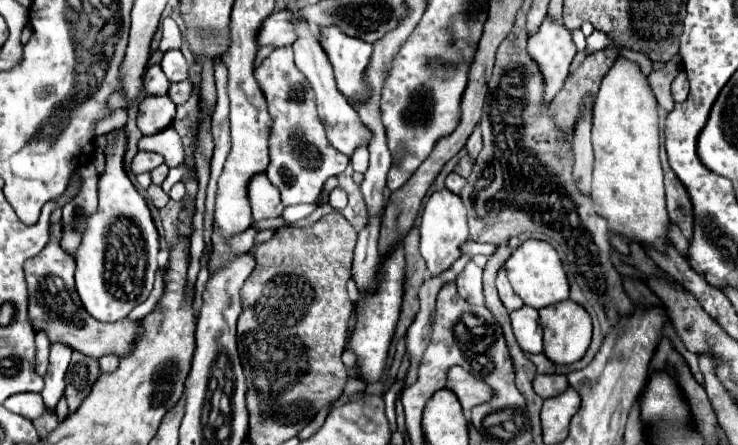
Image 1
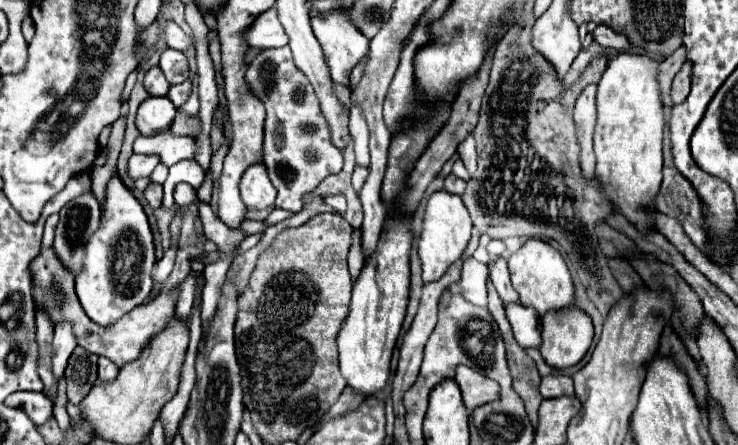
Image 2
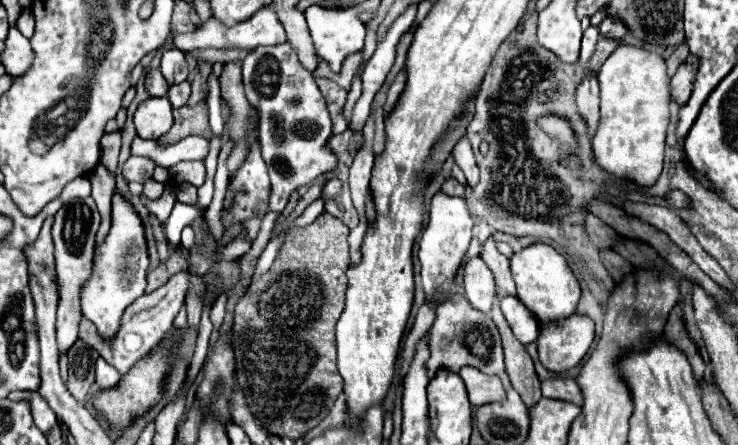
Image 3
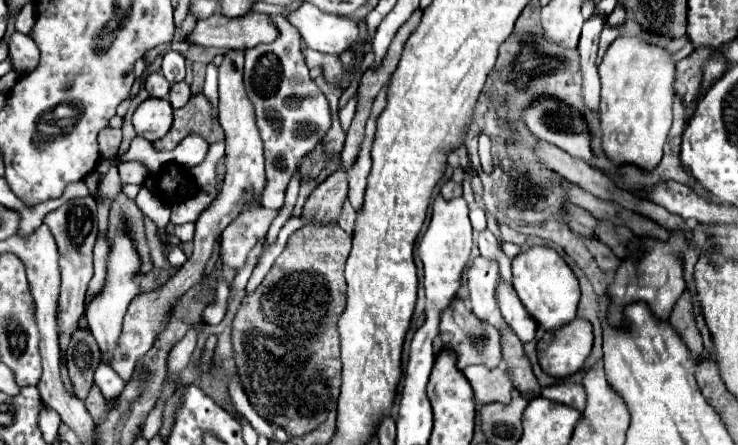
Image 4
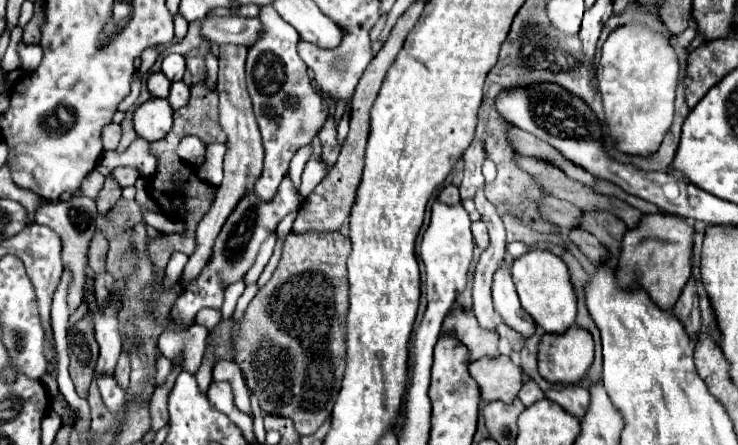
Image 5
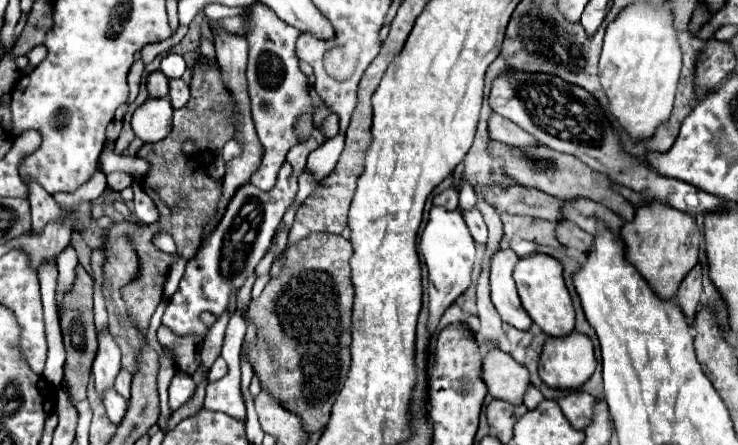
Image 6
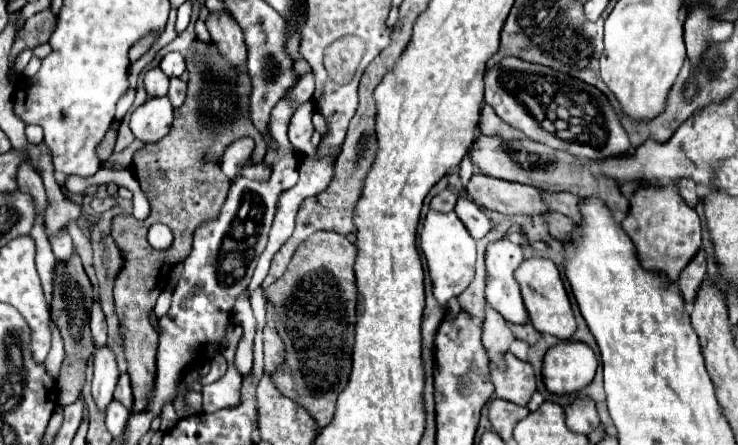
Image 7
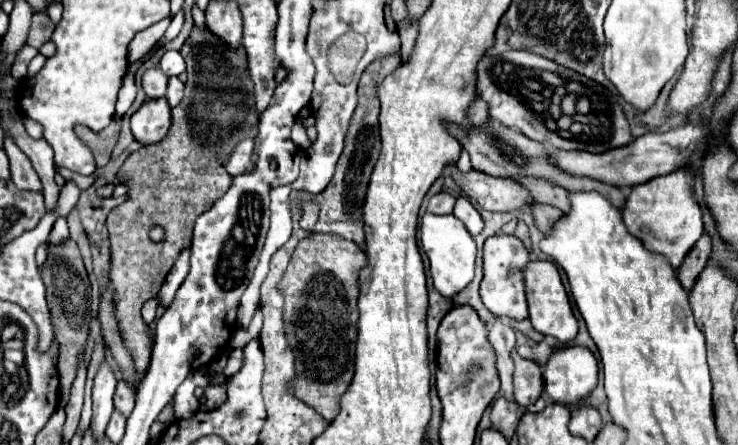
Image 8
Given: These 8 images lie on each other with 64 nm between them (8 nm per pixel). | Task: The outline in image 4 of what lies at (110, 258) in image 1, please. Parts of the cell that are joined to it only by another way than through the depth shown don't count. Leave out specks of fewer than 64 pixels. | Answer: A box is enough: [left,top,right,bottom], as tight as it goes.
[86,226,140,364]

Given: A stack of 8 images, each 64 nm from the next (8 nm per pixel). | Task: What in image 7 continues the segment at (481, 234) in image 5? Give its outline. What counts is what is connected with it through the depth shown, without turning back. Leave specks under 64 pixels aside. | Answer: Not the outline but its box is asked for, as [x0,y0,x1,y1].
[454,196,490,240]

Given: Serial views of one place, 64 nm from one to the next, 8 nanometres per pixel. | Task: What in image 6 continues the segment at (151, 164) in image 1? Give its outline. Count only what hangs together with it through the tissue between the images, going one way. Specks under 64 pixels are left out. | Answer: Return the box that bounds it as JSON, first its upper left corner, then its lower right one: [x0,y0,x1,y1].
[106,172,132,192]

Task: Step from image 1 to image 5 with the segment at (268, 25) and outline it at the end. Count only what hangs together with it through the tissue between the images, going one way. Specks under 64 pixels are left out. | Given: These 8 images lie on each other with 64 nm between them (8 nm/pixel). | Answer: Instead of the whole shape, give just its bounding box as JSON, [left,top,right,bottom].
[202,16,262,46]

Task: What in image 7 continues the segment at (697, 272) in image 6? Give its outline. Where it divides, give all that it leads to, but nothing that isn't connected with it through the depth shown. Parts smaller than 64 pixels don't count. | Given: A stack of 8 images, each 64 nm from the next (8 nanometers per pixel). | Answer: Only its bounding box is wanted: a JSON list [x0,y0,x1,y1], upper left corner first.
[678,248,706,302]

